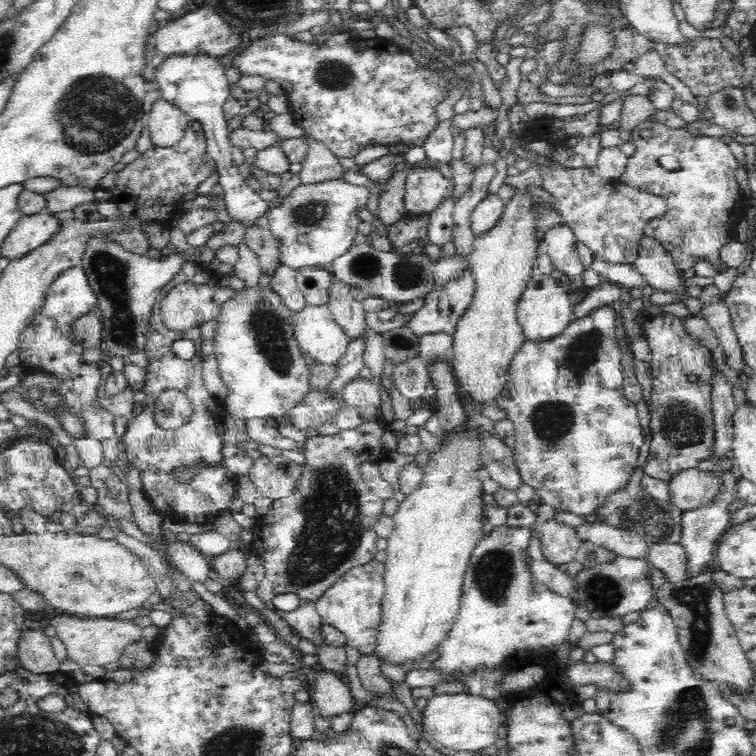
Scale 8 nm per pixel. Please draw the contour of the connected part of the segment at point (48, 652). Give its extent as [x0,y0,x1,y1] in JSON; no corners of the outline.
[19,629,60,673]

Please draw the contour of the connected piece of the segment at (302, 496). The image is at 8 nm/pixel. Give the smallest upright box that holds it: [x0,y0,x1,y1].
[255,412,394,644]

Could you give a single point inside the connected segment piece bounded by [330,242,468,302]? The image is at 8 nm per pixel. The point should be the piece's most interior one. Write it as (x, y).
(381, 274)

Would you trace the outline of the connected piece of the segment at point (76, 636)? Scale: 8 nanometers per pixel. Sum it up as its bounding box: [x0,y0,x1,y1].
[49,615,142,668]

